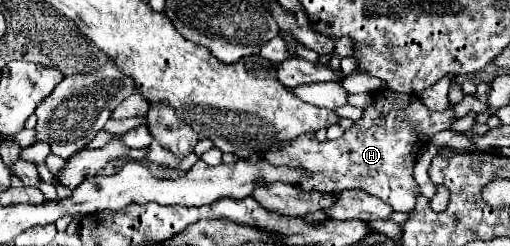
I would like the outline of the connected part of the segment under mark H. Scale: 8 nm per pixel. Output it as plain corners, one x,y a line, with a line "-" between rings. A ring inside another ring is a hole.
389,88
377,90
373,98
373,106
369,106
359,122
354,122
341,138
319,144
315,134
299,136
295,142
287,142
281,148
269,150
265,160
271,164
299,166
313,172
313,176
305,176
301,180
301,188
327,192
363,188
365,192
371,192
387,202
393,210
411,212
411,208
415,208
415,200
421,196
421,188
413,178
413,166
419,148
423,148
435,132
449,130
453,112
431,112
417,96
395,94

